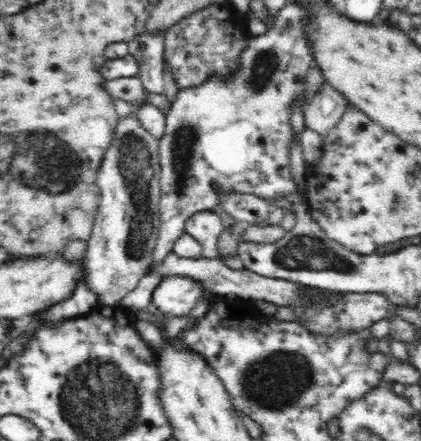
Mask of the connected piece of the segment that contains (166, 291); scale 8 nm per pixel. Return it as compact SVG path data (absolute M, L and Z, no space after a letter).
M184 275L165 276L152 294L153 309L162 315L180 316L190 313L200 298L206 294L214 297L201 284Z

